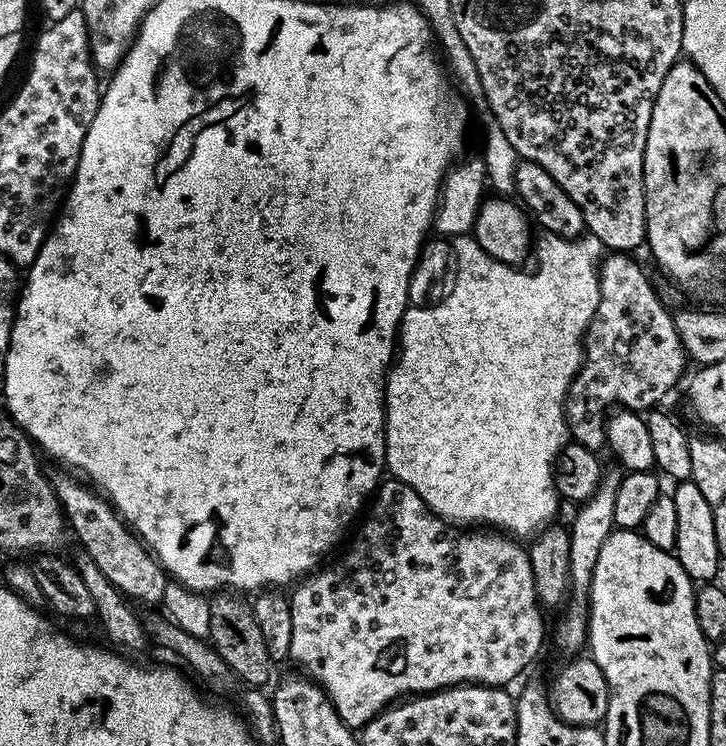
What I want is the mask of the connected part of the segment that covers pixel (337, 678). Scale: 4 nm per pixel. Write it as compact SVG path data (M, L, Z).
M395 478L385 479L381 483L374 493L371 504L367 509L368 525L364 528L364 536L358 537L345 550L344 560L336 560L333 564L325 563L291 589L293 616L293 634L289 650L291 663L301 664L305 668L301 669L323 686L328 697L334 702L344 725L353 730L363 728L385 708L413 694L438 692L442 688L455 688L457 684L508 686L508 683L539 654L540 647L544 644L545 613L536 598L534 570L530 566L528 548L499 530L450 530L447 520L432 513L426 502L418 498L413 488Z

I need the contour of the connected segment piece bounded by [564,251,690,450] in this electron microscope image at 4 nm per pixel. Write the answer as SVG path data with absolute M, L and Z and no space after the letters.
M613 251L605 255L599 265L600 301L584 334L584 359L580 361L580 370L568 387L564 399L564 417L568 420L569 437L575 443L593 450L605 447L606 417L613 406L641 414L655 409L659 405L656 403L679 382L684 367L689 367L690 364L682 346L682 338L678 338L673 313L664 309L664 304L660 301L659 294L652 289L647 274L632 258L631 255Z

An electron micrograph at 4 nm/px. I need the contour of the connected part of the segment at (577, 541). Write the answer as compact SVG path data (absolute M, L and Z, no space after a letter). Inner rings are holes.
M619 471L603 473L598 490L589 500L584 501L575 509L576 517L570 523L570 576L572 578L572 591L566 607L563 609L564 617L556 628L556 644L568 654L576 654L579 648L585 647L588 639L588 587L592 581L594 565L598 563L598 553L602 551L602 542L614 530L614 498L620 489L622 479Z

